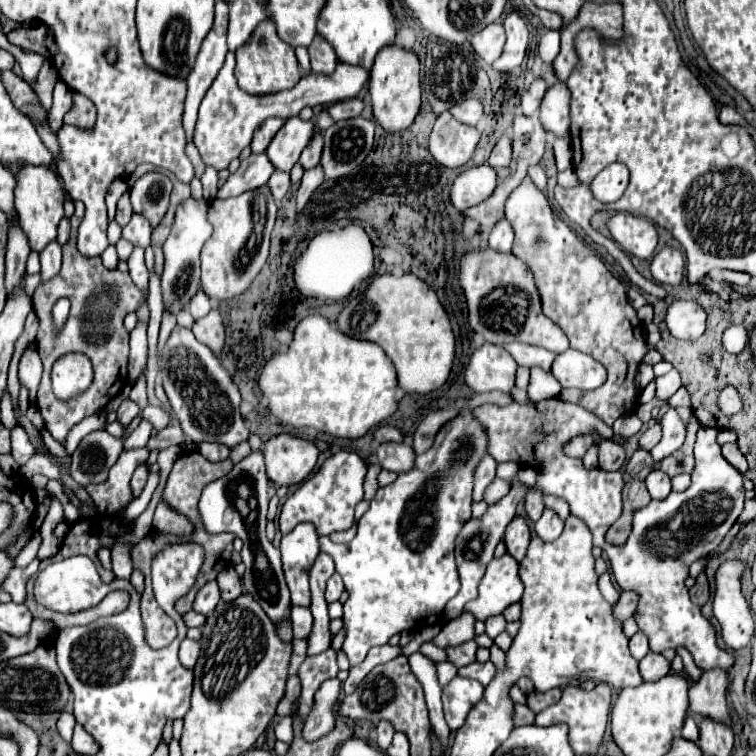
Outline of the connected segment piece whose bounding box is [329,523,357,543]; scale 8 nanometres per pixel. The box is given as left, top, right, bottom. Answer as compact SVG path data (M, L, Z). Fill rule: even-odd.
M353 523L353 527L349 527L347 531L335 531L329 537L333 543L349 543L355 537L355 531L357 531L357 523Z

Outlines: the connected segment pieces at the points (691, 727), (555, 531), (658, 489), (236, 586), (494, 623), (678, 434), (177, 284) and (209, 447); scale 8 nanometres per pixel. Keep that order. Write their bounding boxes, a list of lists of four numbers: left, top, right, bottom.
[[681,717,699,743],[535,509,563,541],[645,469,671,499],[217,565,243,601],[485,615,507,639],[651,407,685,463],[161,199,211,315],[199,443,229,461]]

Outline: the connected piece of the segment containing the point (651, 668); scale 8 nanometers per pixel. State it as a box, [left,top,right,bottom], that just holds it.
[639,651,671,681]

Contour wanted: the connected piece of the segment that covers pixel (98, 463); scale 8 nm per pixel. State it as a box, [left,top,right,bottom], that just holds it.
[71,431,121,487]

